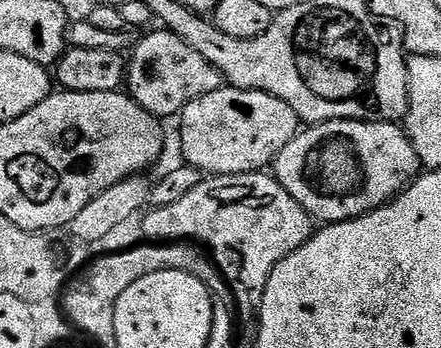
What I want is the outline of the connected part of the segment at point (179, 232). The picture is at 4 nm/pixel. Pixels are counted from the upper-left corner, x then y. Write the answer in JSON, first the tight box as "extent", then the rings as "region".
{"extent":[140,171,315,310],"region":[[[265,171],[236,173],[222,177],[206,176],[199,183],[199,187],[195,187],[195,191],[191,191],[188,195],[183,195],[179,203],[171,203],[171,207],[150,208],[140,221],[142,231],[149,236],[146,238],[153,243],[184,242],[186,239],[192,239],[197,243],[202,241],[213,252],[211,261],[219,270],[220,276],[226,282],[234,286],[237,284],[241,288],[235,293],[235,305],[238,310],[258,308],[271,271],[275,271],[275,267],[283,259],[287,259],[287,255],[303,247],[303,243],[307,243],[315,232],[314,218],[309,216],[302,205],[295,203],[291,195],[287,195],[285,188],[277,182],[276,176]]]}

